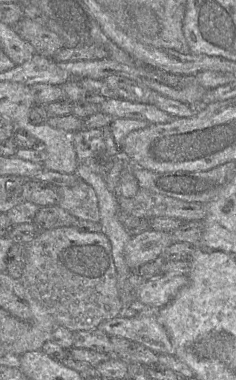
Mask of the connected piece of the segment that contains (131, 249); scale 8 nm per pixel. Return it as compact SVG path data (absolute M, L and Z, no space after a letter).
M148 229L130 238L125 246L124 256L128 267L137 271L141 266L157 259L161 253L173 244L170 232Z

